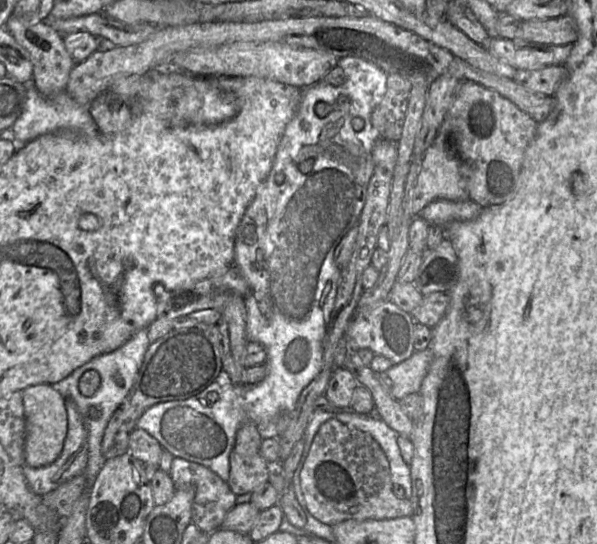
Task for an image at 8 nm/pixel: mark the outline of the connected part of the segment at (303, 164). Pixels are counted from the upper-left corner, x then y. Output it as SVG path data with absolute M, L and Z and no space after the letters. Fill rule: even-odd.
M344 56L339 58L338 67L342 68L345 75L345 82L335 86L324 81L317 82L313 86L302 89L301 101L297 112L287 124L284 134L280 140L272 168L266 179L260 184L255 197L246 208L244 215L239 222L235 232L234 242L234 266L237 267L249 285L249 295L244 299L246 309L246 335L249 341L262 344L266 349L265 365L267 374L265 378L257 384L234 385L230 382L212 382L200 393L185 400L175 400L161 402L147 409L137 421L137 427L145 430L153 436L161 447L172 454L173 457L182 458L189 462L200 464L212 470L225 482L229 479L230 463L229 456L235 446L236 432L246 421L253 422L262 437L275 437L276 418L282 413L292 412L302 390L315 378L321 368L323 358L323 342L326 336L327 325L334 307L337 288L340 281L341 269L335 261L335 251L343 237L358 224L362 210L367 198L367 188L374 171L374 161L372 149L380 138L379 132L375 129L371 121L374 107L378 105L387 89L387 77L383 69L374 63L354 56ZM319 102L331 105L332 109L325 117L320 117L315 111L316 104ZM362 119L364 122L361 130L354 130L352 120Z

